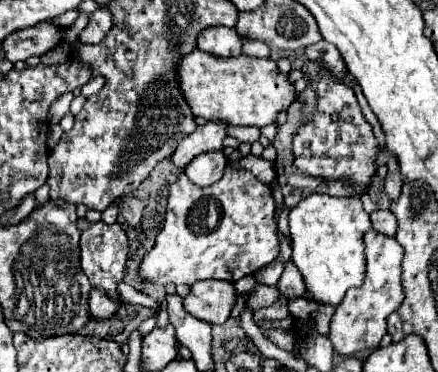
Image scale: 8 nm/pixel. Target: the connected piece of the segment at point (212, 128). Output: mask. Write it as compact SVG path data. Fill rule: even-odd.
M206 122L204 126L198 126L198 130L194 130L194 134L186 136L178 144L178 148L174 150L170 160L176 168L186 168L192 162L192 158L196 158L198 154L210 152L210 150L220 150L224 138L226 138L226 128L222 126L222 122Z

